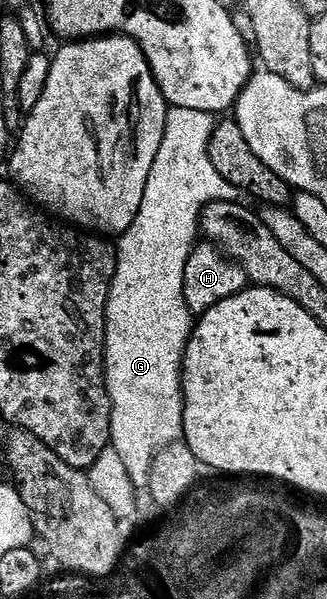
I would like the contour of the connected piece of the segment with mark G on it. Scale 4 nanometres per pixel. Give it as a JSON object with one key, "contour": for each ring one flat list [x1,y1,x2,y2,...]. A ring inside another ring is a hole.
{"contour":[[172,106,168,109,165,120,165,136,161,140,157,160,153,160,153,172,149,172,149,180,145,184,145,200,141,200,141,208,137,212,133,224,117,242,115,278,111,282,111,295,107,301,107,345,103,352,103,361,107,372,107,391,111,397,111,440,109,446,110,449,117,452,117,456,121,456,121,461,125,464,125,472,129,472,131,482,136,488,146,487,147,473,151,471,151,464,155,459,156,452,164,450,173,442,180,441,183,436,183,353,187,350,193,329,193,315,185,304,183,285,185,284,185,264,201,234,203,207,211,202,233,202,237,198,235,186,229,184,229,180,225,180,225,176,221,176,221,172,217,172,217,168,213,168,213,160,209,160,207,142,215,131,216,121,216,115,209,112,197,112,197,108]]}

